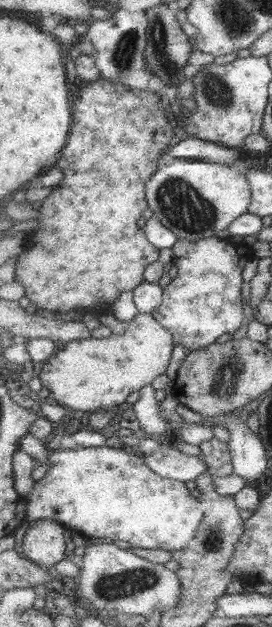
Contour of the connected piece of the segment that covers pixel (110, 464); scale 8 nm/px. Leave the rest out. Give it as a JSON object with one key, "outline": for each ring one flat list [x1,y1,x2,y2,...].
{"outline":[[104,445,100,448,55,450,49,454,49,462,47,474,35,482,26,496,28,523,52,519,63,526,74,527,88,538,110,538,114,542,123,540,128,542,131,548,172,552,192,543,206,516,202,500,190,496,190,490,184,482,162,478,148,467,143,455,138,457,123,448]]}

